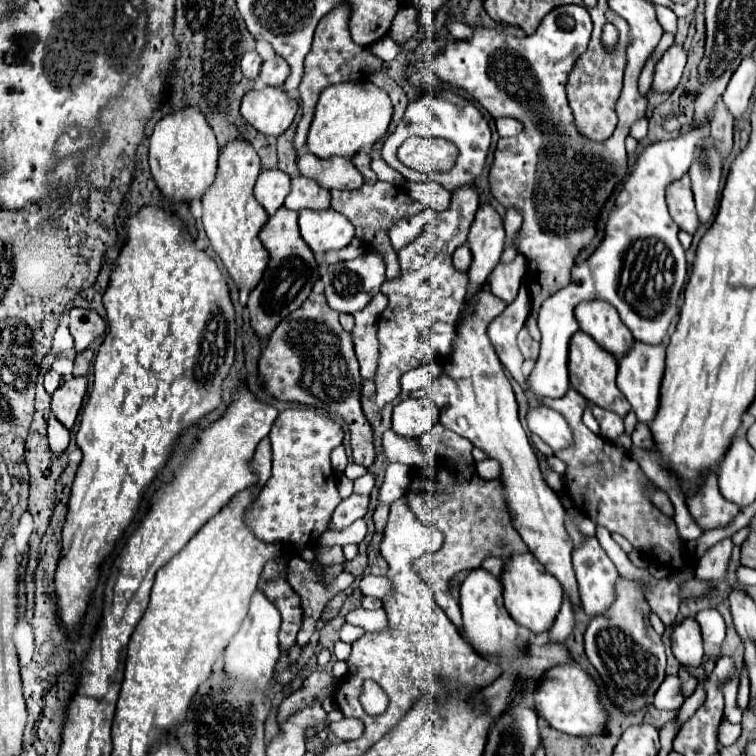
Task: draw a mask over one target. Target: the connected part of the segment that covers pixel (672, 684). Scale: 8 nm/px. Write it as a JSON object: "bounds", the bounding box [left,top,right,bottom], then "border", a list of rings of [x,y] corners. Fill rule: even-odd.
{"bounds":[653,675,683,711],"border":[[[667,675],[665,681],[661,683],[661,687],[655,693],[653,705],[657,709],[669,709],[669,711],[677,711],[683,705],[683,695],[681,695],[681,683],[677,675]]]}

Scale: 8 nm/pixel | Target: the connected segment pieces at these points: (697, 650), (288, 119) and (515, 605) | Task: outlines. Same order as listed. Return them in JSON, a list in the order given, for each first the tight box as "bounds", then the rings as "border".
[{"bounds":[671,619,703,667],"border":[[[685,619],[679,625],[675,625],[671,635],[671,647],[673,655],[681,665],[687,667],[699,667],[703,659],[703,639],[699,631],[699,623],[695,619]]]},{"bounds":[241,87,299,137],"border":[[[281,87],[249,91],[241,103],[243,119],[265,135],[279,137],[295,119],[299,103],[289,99]]]},{"bounds":[501,553,563,635],"border":[[[533,553],[515,555],[515,559],[509,559],[501,579],[503,579],[503,597],[507,603],[507,611],[511,613],[515,623],[527,627],[535,635],[549,631],[563,603],[561,583],[535,559]]]}]

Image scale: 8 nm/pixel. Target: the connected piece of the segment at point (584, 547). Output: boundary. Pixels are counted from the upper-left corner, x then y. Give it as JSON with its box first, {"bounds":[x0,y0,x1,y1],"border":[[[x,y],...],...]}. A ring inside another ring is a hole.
{"bounds":[573,537,619,617],"border":[[[587,537],[573,551],[573,571],[583,613],[587,617],[603,615],[615,601],[615,581],[619,573],[593,537]]]}

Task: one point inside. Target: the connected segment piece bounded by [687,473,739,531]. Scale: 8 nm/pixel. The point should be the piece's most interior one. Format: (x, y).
(709, 508)

